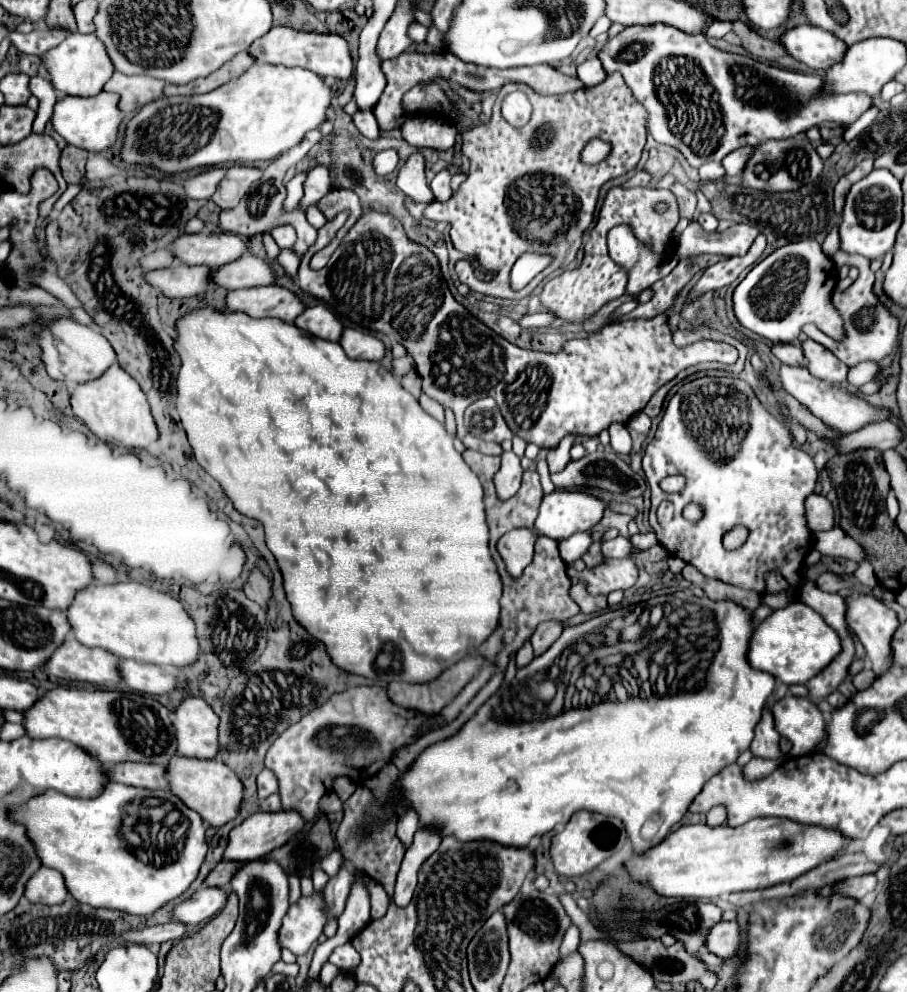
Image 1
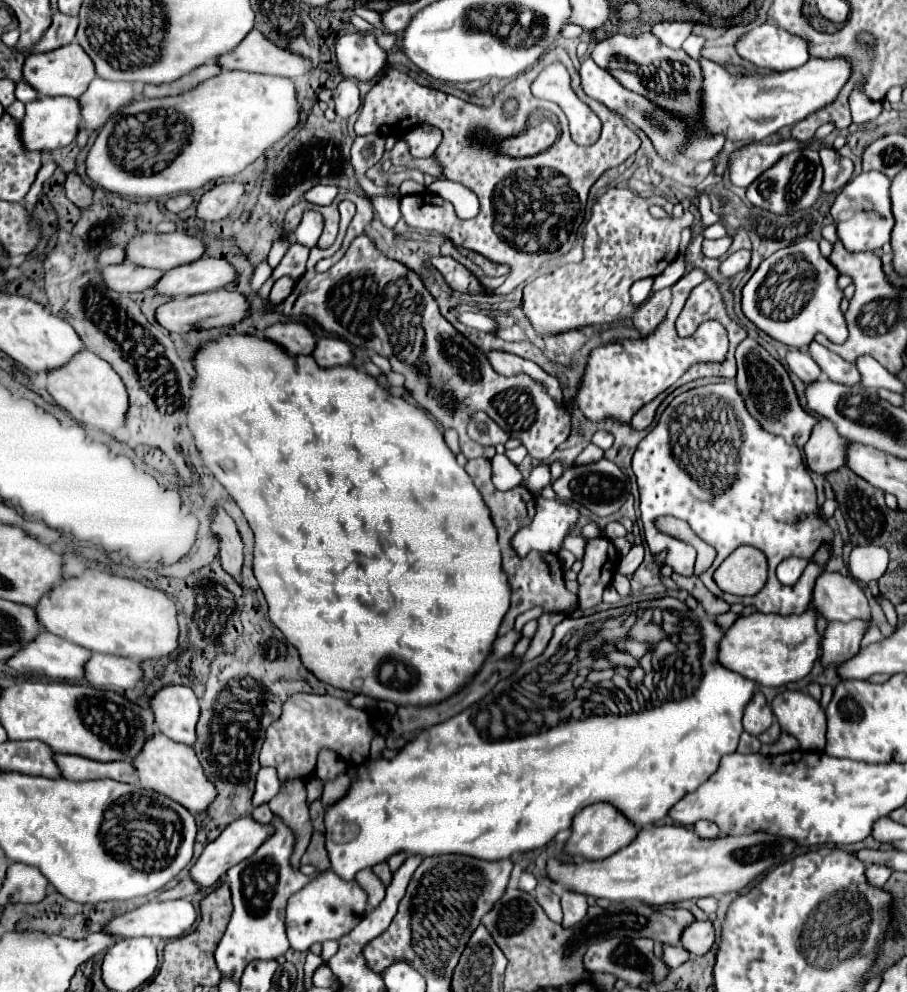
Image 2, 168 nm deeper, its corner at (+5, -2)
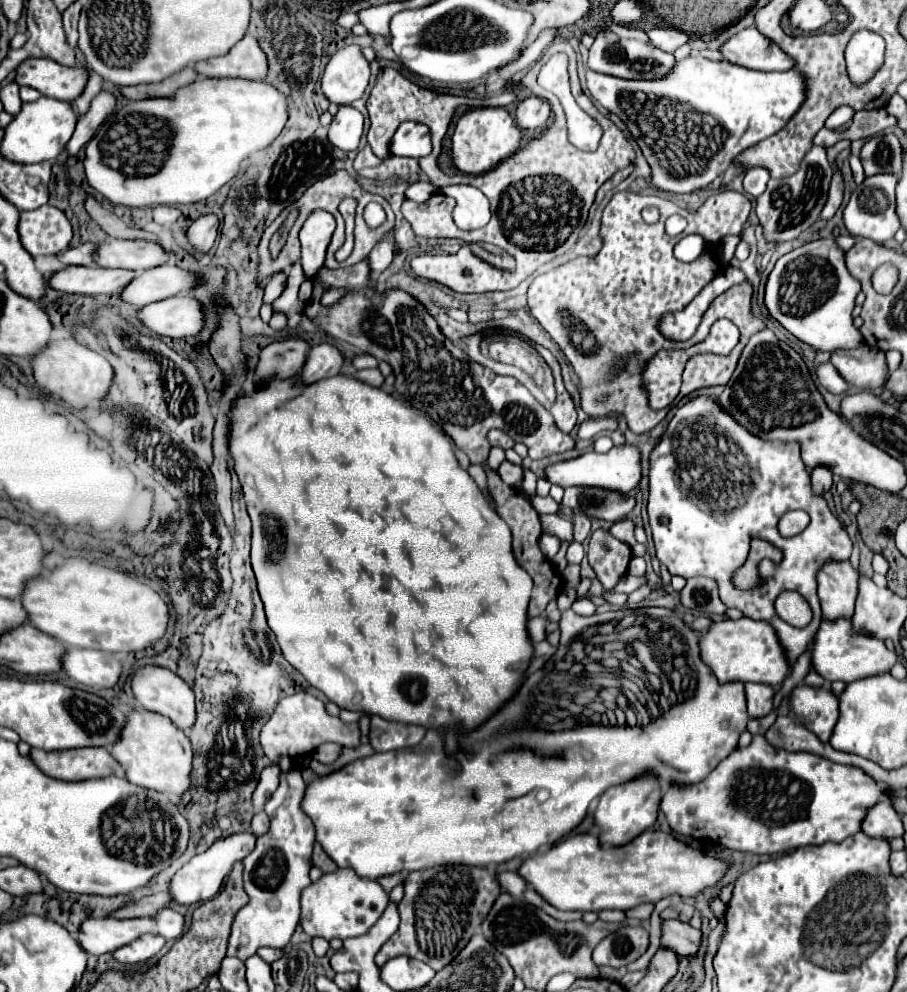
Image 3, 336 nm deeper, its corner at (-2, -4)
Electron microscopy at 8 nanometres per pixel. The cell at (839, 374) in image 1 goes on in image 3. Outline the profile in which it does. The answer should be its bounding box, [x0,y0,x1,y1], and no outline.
[831,345,885,391]

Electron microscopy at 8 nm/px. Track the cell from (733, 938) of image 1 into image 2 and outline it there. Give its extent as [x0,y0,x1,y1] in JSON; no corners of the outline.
[682,921,714,955]

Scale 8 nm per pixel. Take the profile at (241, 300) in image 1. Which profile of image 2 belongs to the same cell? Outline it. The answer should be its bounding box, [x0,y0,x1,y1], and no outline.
[156,289,248,333]

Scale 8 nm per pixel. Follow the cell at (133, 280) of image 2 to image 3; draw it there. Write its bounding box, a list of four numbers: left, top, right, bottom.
[51,267,137,295]

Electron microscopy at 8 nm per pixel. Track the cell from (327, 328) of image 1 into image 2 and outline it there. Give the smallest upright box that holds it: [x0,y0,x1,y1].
[264,321,314,355]

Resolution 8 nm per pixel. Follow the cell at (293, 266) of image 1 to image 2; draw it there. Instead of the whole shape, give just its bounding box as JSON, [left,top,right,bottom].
[270,277,294,303]

